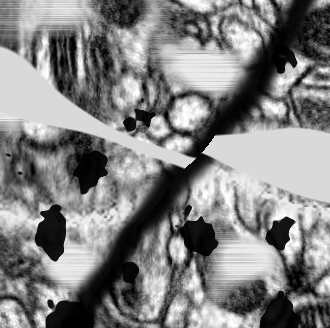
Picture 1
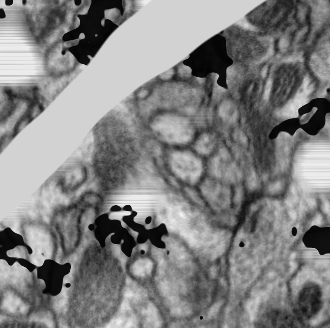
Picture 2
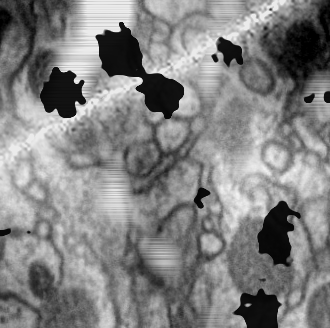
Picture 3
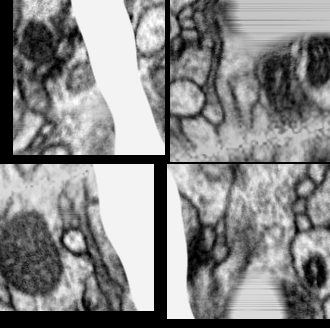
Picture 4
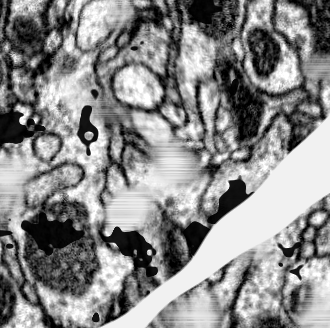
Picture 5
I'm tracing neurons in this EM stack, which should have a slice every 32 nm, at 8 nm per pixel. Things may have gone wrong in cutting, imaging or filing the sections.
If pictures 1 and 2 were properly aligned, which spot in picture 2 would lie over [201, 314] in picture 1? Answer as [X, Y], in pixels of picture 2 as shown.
[123, 324]

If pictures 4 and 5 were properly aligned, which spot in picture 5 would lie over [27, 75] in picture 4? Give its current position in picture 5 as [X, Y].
[16, 71]

